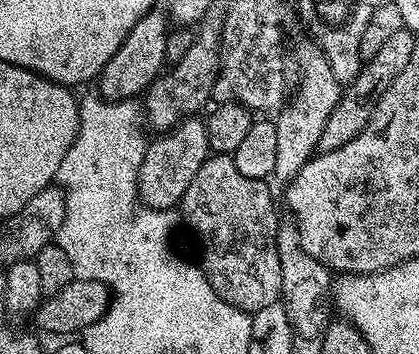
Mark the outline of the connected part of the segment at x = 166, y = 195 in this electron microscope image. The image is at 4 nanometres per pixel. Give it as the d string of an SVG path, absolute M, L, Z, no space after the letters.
M195 116L186 117L154 138L148 143L138 171L139 198L152 211L168 211L182 203L185 190L211 154L206 123Z

